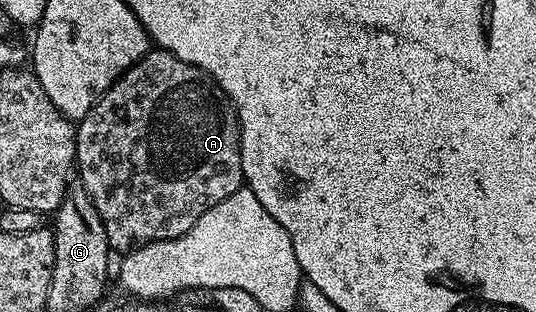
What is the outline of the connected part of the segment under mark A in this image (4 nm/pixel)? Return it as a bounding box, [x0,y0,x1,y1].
[75,50,245,254]

